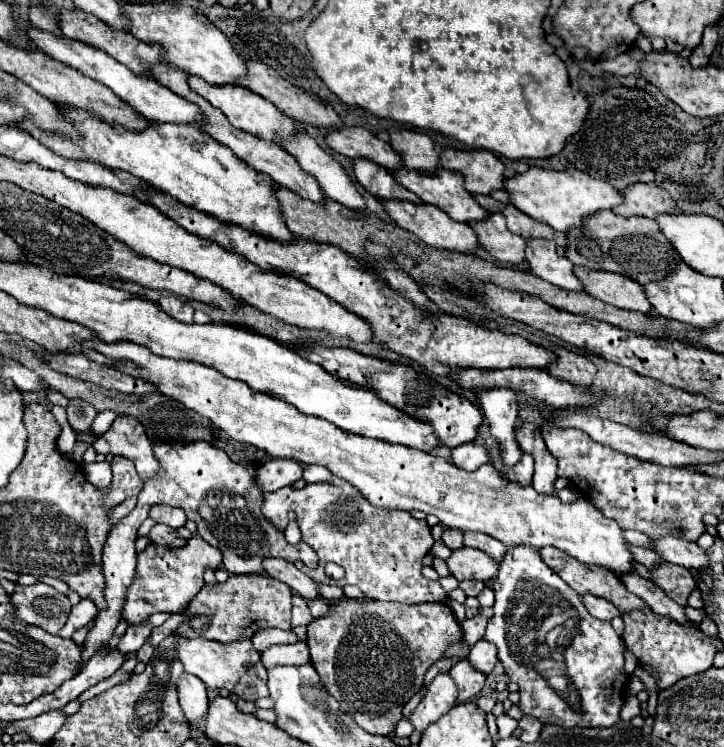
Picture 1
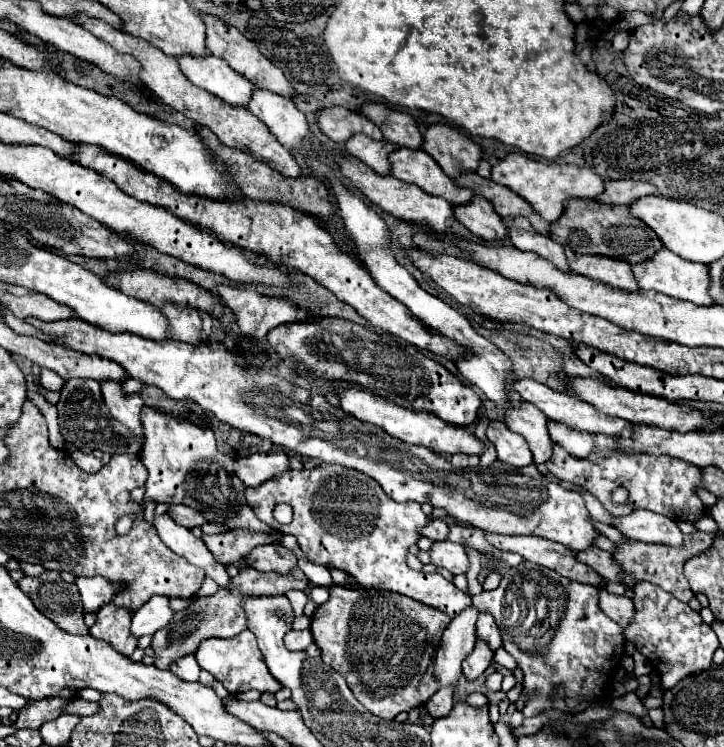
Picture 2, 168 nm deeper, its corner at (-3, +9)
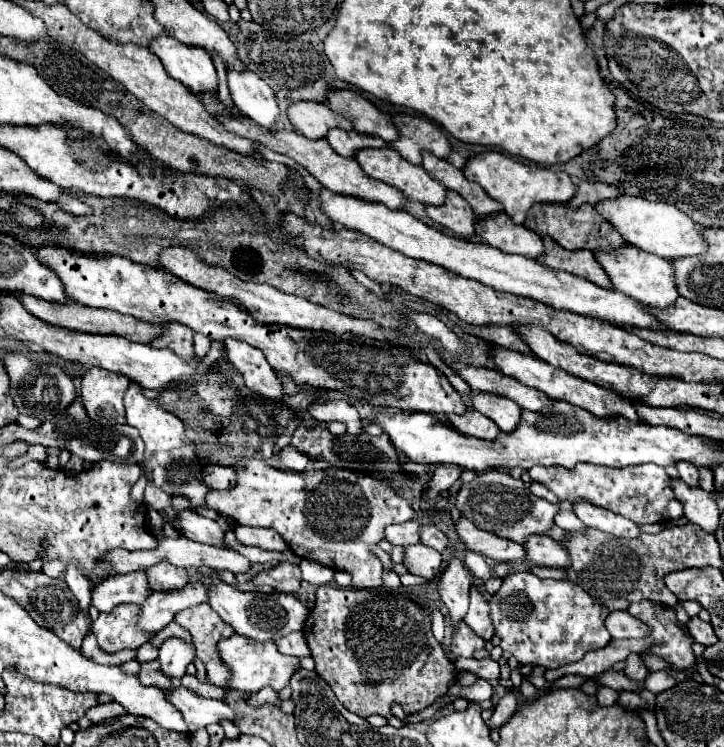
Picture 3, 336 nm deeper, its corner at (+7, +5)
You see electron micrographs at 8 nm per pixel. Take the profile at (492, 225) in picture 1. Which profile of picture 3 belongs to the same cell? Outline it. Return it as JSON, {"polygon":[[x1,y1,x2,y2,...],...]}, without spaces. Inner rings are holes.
{"polygon":[[448,191,446,203,440,207,426,207,426,213,458,237,472,237,474,235,474,213,468,201,464,201,458,193]]}

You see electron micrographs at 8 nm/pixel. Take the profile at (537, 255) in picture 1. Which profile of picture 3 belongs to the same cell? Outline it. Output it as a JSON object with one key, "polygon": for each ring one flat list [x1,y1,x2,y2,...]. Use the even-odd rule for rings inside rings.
{"polygon":[[496,213,492,217,478,219,476,235,504,253,524,255,528,259,538,259,544,253,542,239,530,229,512,223,506,213]]}

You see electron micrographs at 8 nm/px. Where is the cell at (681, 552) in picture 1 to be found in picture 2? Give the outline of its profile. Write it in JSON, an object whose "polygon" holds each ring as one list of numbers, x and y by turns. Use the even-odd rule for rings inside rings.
{"polygon":[[642,509,632,511,626,517,614,517,612,525,628,539,642,543,662,543,662,545,682,545,682,531,676,521,662,517,658,513,646,513]]}

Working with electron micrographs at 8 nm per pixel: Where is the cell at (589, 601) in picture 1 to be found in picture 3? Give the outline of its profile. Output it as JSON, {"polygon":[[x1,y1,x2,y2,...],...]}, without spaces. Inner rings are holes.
{"polygon":[[610,611,604,623,614,639,640,639,648,635,648,627,628,611]]}

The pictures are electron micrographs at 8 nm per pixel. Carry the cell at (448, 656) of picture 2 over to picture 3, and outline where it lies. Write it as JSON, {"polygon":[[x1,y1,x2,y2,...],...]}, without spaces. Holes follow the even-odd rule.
{"polygon":[[452,557,448,561,446,571,440,577,438,593,442,603,448,607,450,615,448,621,452,629,458,629,458,623,464,621,464,613,468,611,468,593,472,587,472,579,468,569,464,567,464,561,458,557]]}

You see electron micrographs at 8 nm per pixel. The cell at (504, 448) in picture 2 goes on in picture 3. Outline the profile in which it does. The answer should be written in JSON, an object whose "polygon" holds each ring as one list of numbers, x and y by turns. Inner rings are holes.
{"polygon":[[464,413,464,415,450,415,450,421,454,425,454,429,458,429,464,435,472,435,478,439,486,439,486,441,494,441,500,435,500,429,484,415,480,413]]}

